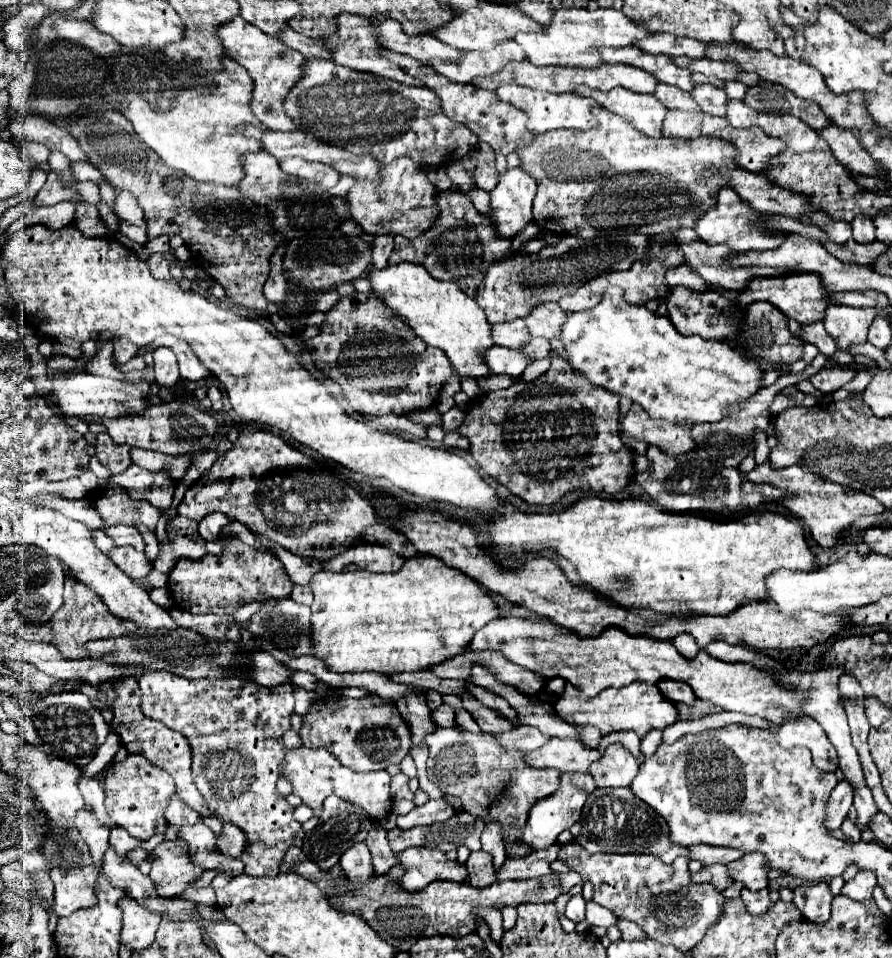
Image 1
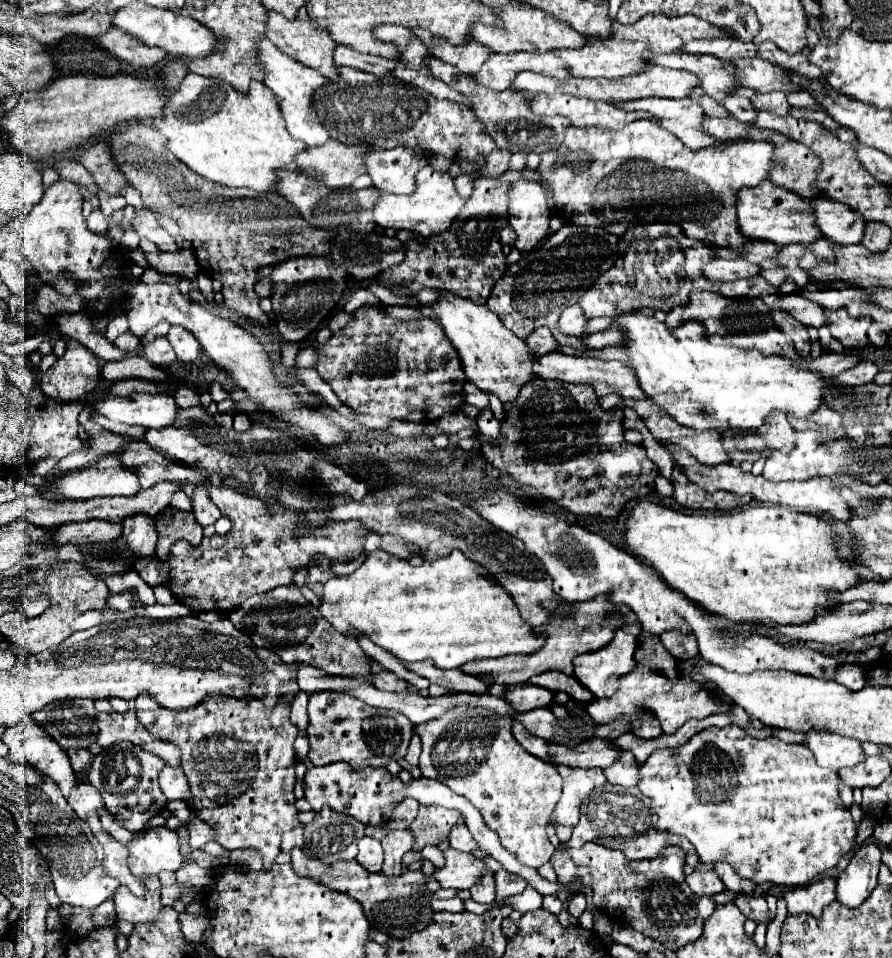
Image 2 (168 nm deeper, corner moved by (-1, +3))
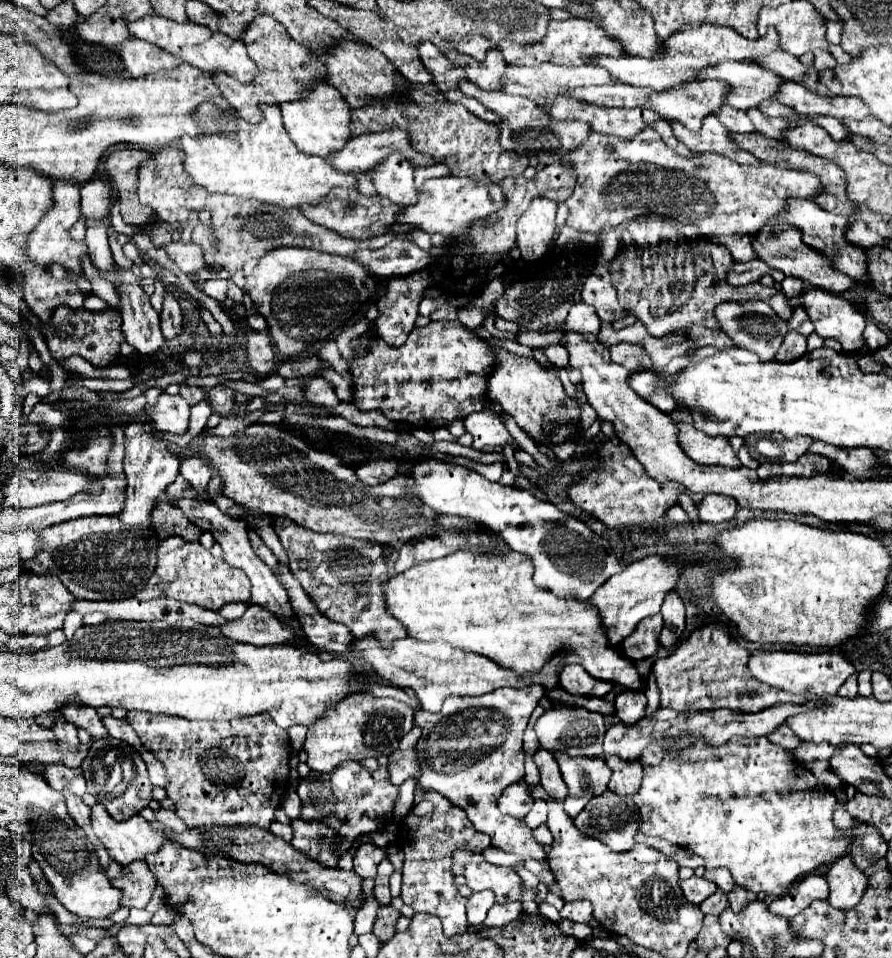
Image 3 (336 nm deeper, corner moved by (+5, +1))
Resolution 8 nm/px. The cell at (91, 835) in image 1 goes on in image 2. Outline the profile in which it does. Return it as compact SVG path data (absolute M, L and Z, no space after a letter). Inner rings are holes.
M80 783L80 785L72 791L72 797L70 797L68 801L72 801L70 807L72 807L82 819L86 819L86 815L88 815L90 811L98 811L100 805L102 805L102 801L100 801L100 797L98 797L98 791L96 791L90 783Z

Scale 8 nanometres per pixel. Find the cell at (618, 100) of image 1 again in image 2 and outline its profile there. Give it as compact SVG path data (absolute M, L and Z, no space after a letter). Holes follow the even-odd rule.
M638 99L638 101L610 101L612 105L628 111L646 111L656 117L656 123L662 125L662 129L674 133L686 147L700 149L714 145L716 139L710 137L702 127L700 121L704 117L704 111L700 105L692 99Z

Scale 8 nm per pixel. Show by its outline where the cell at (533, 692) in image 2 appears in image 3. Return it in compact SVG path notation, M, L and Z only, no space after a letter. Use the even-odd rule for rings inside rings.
M530 685L524 689L504 687L492 691L492 695L480 695L474 699L474 707L466 701L466 707L450 707L450 699L444 703L444 709L440 713L428 713L418 711L416 713L416 725L422 729L422 737L416 745L418 759L420 759L420 779L408 779L398 789L398 801L394 805L394 817L406 817L412 805L414 789L416 785L422 785L424 789L434 789L442 793L446 799L450 799L456 807L464 809L472 825L492 837L492 845L514 853L520 857L534 857L536 861L542 861L546 857L542 845L534 839L532 829L510 815L500 813L496 801L502 795L502 791L524 779L524 751L522 751L522 735L528 725L528 719L532 711L536 709L538 701L544 697L542 685ZM460 713L470 713L470 719L466 719L462 725Z

